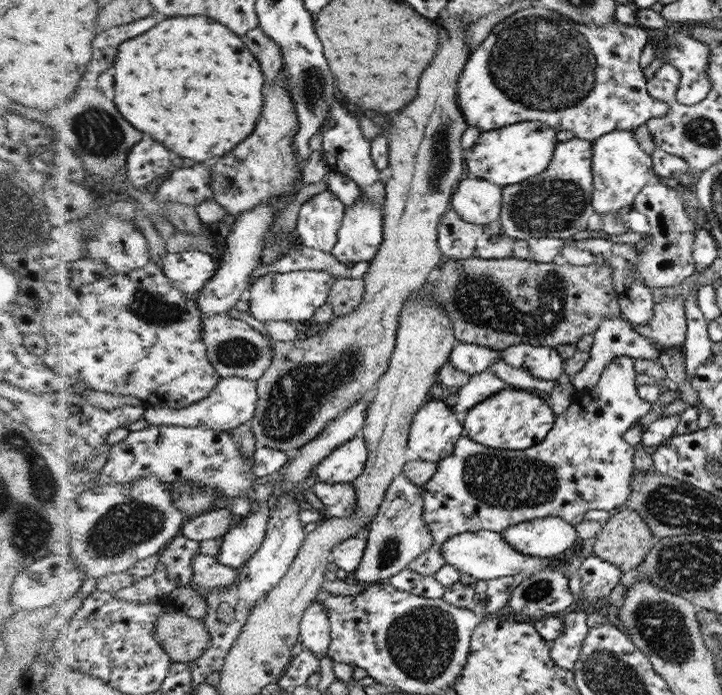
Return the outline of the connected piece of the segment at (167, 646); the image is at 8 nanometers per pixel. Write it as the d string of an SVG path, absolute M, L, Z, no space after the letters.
M174 610L157 623L157 640L174 662L192 663L213 648L213 637L204 619Z

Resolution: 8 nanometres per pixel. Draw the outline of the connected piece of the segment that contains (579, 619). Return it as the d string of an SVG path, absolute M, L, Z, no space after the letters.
M584 612L564 614L561 619L564 629L551 646L552 660L568 670L573 670L574 663L579 660L582 644L588 635L586 620L587 615Z

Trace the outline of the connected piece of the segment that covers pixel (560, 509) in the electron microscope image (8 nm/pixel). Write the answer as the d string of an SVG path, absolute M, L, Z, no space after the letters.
M628 356L614 358L602 371L598 383L590 389L582 389L572 395L569 410L558 413L554 430L539 442L524 450L504 450L484 446L474 439L462 435L450 456L438 461L438 468L432 478L422 486L422 519L432 535L432 546L414 558L406 568L423 576L438 573L444 564L442 546L449 538L474 531L494 531L497 533L522 521L534 518L562 517L566 522L580 524L588 510L607 510L620 507L630 498L630 476L634 448L620 438L630 425L652 410L652 403L638 395L634 382L635 359Z

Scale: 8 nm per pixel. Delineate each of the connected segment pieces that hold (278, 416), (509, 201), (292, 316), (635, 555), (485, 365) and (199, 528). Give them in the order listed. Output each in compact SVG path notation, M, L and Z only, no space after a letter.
M450 17L450 20L442 23L438 28L442 30L442 50L438 50L434 66L430 66L430 70L422 74L422 90L418 90L418 98L414 98L414 102L410 102L406 110L402 108L400 112L390 114L392 122L388 153L392 178L386 184L385 242L378 249L377 256L369 261L368 271L361 278L365 284L365 292L358 308L341 317L335 316L328 322L327 328L309 338L275 341L276 358L265 377L259 381L259 405L251 421L258 447L286 451L306 446L330 421L357 404L388 371L397 344L399 315L405 302L425 286L438 268L438 262L442 260L441 248L436 246L436 230L441 224L438 218L448 210L448 202L454 190L452 186L460 182L464 170L461 138L469 124L461 110L457 86L471 53L468 43L469 25L468 19L458 17Z
M572 138L558 142L558 154L554 154L554 166L550 170L517 185L504 187L504 208L499 221L511 238L570 239L586 230L588 218L594 214L590 206L592 198L592 141Z
M325 270L272 271L253 282L249 288L250 313L262 322L291 321L298 323L312 318L317 308L326 304L333 286L341 280Z
M623 508L617 514L610 517L595 537L596 541L592 554L612 563L612 565L616 565L616 567L622 569L623 573L636 569L645 560L645 557L649 554L649 550L654 546L652 542L657 541L649 525L632 508Z
M458 342L449 358L453 365L470 376L488 371L488 368L502 360L500 351L488 346Z
M216 507L190 519L185 524L181 534L200 542L222 538L229 533L229 530L237 521L238 519L234 517L231 508L228 510L228 507L222 509Z

